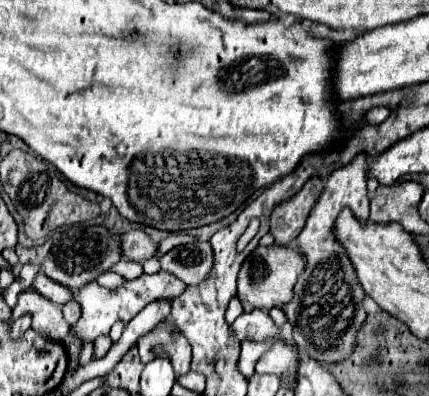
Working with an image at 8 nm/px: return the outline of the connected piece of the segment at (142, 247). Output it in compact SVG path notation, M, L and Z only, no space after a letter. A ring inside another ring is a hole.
M131 230L127 234L121 234L119 244L123 248L123 258L135 262L145 262L157 252L157 244L151 242L151 238L143 230Z

